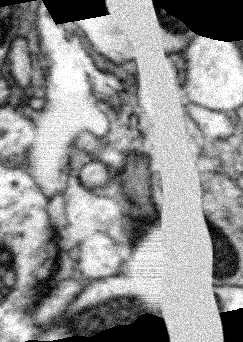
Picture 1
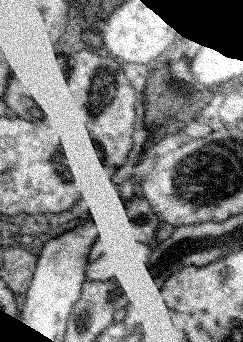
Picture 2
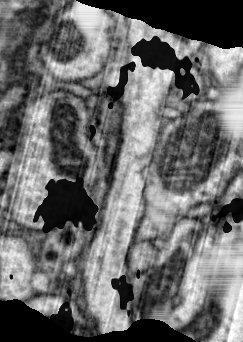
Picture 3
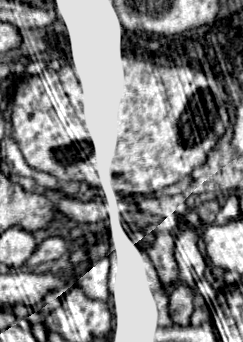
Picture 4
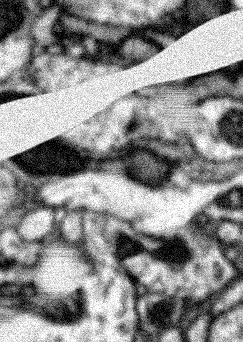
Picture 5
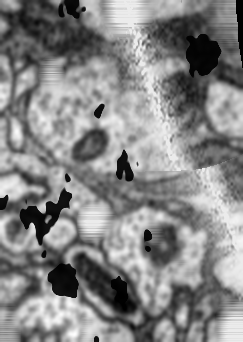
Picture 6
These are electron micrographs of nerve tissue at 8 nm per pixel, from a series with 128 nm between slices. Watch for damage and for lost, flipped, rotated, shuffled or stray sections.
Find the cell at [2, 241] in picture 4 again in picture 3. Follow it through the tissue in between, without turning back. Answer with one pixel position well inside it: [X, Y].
[142, 256]

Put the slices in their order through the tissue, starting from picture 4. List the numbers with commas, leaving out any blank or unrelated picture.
4, 6, 2, 3, 5, 1

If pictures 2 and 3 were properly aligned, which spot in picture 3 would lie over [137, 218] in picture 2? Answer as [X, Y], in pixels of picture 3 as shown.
[142, 218]

